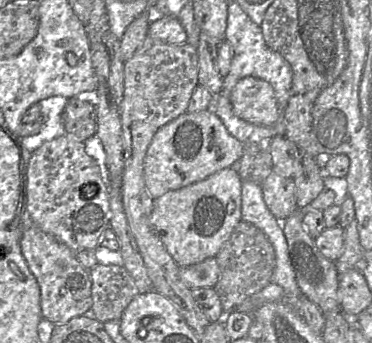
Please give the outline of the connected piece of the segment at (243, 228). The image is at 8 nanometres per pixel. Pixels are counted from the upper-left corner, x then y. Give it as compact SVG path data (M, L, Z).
M239 221L215 258L220 274L213 288L220 299L224 314L234 312L246 298L271 283L275 266L274 248L267 236L251 223Z

